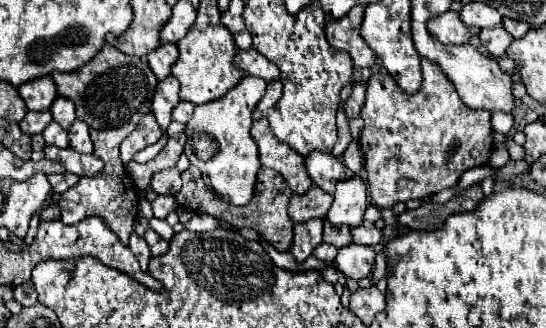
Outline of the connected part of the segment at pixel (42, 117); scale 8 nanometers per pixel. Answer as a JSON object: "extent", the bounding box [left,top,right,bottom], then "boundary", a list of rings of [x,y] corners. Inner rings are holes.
{"extent":[20,110,52,136],"boundary":[[[48,110],[46,112],[26,112],[26,116],[20,122],[20,130],[34,136],[42,132],[48,126],[48,122],[52,122],[52,114]]]}

